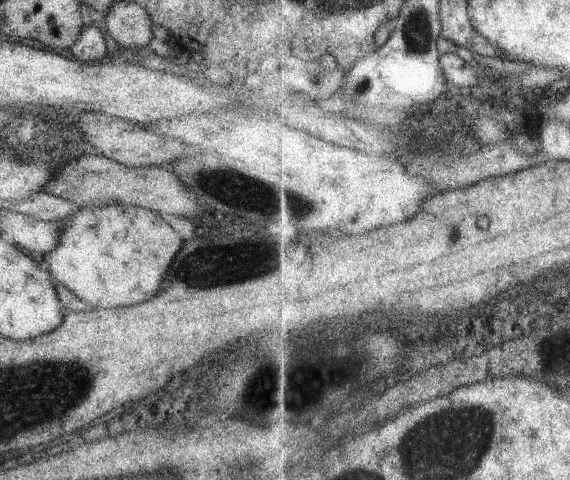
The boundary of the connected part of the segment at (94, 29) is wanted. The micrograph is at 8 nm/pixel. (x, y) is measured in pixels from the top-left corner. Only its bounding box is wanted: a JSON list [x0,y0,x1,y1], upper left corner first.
[69,24,108,63]

